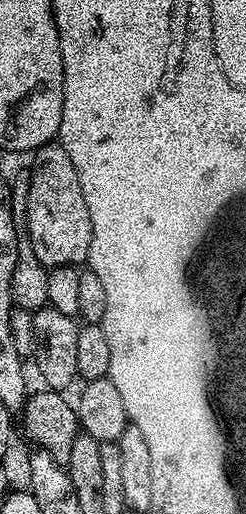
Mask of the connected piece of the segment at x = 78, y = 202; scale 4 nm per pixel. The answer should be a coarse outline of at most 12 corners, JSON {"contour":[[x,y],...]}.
{"contour":[[35,150],[26,223],[47,270],[88,260],[90,207],[70,155]]}

